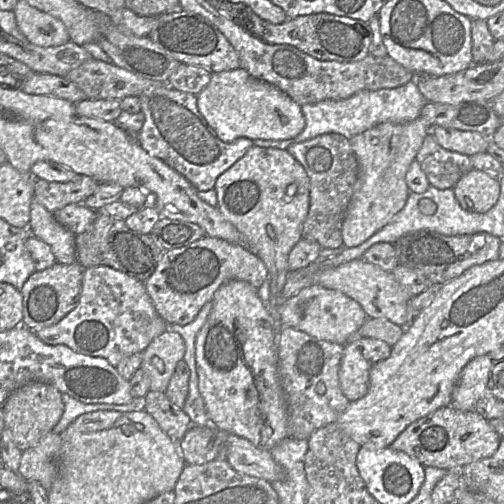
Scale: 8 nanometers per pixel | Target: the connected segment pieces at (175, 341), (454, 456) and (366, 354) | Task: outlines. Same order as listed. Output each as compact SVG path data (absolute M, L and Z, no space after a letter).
M165 331L142 352L140 369L148 379L149 390L165 392L177 363L185 354L185 341L175 331Z
M448 405L409 424L390 447L407 454L424 467L449 471L491 456L498 448L500 439L500 435L491 427L488 420L478 412L460 410Z
M361 337L344 345L338 379L342 393L350 402L366 395L371 367L389 357L390 352L391 346L376 338Z

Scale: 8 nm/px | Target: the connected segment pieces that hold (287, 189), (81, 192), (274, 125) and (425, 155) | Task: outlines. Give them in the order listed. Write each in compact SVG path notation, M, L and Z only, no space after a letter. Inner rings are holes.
M252 145L248 151L217 179L217 208L246 239L246 248L266 265L270 284L268 311L273 319L277 339L283 327L281 305L286 301L282 290L288 273L288 256L302 238L303 224L310 205L310 180L303 166L287 149Z
M78 175L69 182L35 179L34 199L51 213L68 204L82 204L100 183L86 175Z
M243 68L212 73L208 85L196 97L199 112L225 143L241 137L286 140L296 137L305 127L305 118L298 103L275 86L254 78Z
M429 133L417 152L416 160L430 185L438 189L449 189L473 169L471 157L441 147Z

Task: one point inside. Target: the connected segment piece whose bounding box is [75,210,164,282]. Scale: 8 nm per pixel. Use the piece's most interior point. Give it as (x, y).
(108, 241)

